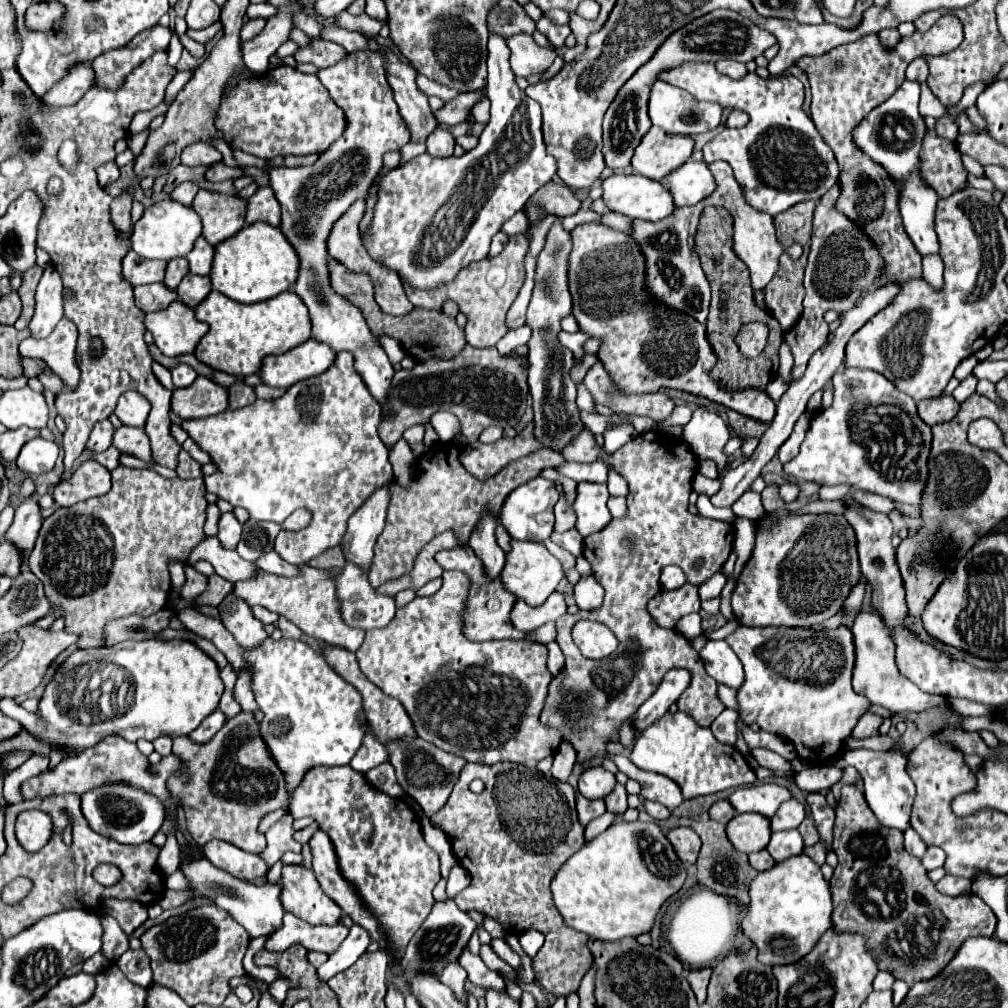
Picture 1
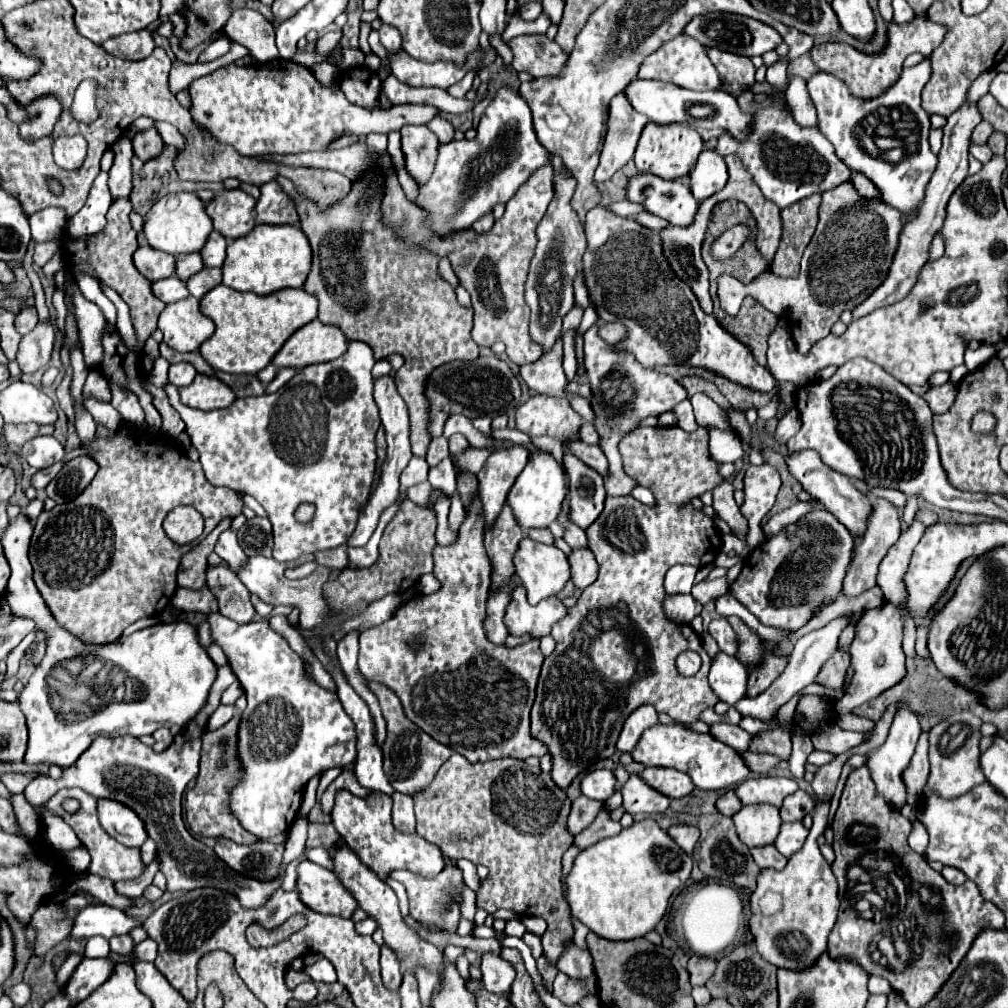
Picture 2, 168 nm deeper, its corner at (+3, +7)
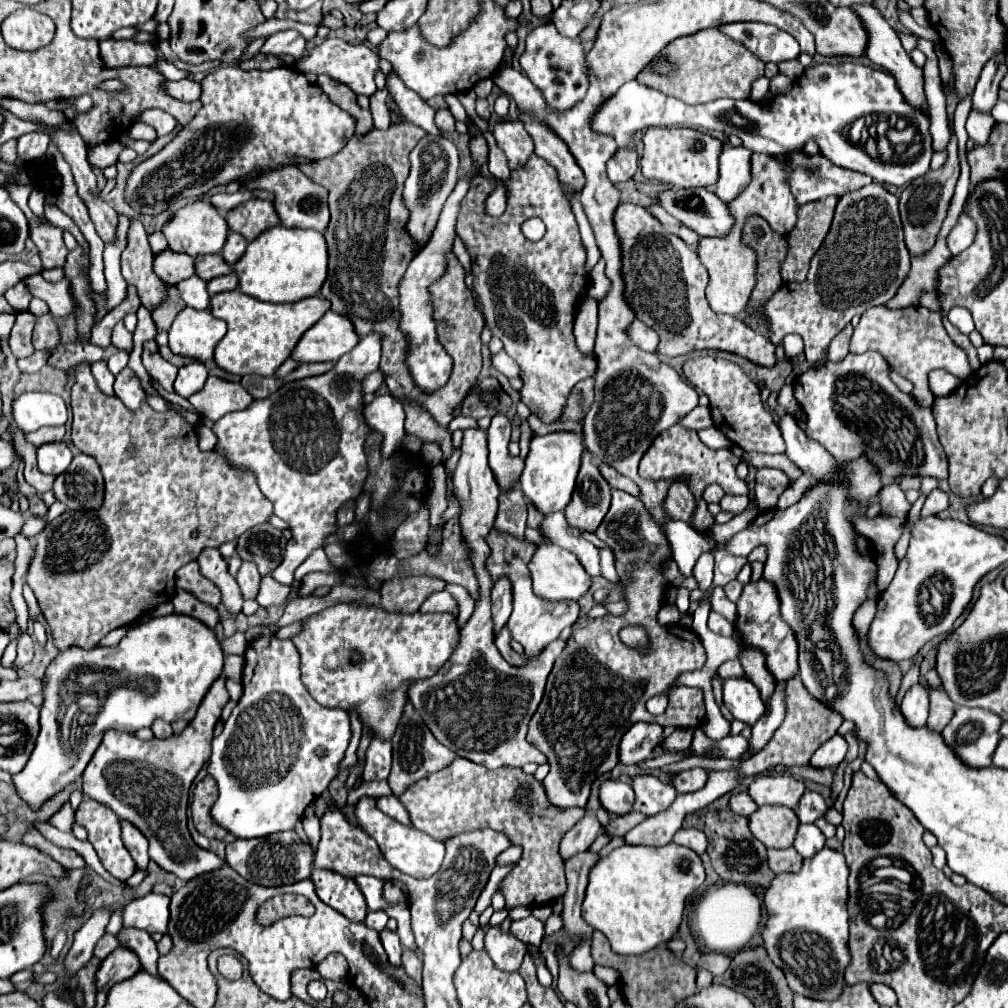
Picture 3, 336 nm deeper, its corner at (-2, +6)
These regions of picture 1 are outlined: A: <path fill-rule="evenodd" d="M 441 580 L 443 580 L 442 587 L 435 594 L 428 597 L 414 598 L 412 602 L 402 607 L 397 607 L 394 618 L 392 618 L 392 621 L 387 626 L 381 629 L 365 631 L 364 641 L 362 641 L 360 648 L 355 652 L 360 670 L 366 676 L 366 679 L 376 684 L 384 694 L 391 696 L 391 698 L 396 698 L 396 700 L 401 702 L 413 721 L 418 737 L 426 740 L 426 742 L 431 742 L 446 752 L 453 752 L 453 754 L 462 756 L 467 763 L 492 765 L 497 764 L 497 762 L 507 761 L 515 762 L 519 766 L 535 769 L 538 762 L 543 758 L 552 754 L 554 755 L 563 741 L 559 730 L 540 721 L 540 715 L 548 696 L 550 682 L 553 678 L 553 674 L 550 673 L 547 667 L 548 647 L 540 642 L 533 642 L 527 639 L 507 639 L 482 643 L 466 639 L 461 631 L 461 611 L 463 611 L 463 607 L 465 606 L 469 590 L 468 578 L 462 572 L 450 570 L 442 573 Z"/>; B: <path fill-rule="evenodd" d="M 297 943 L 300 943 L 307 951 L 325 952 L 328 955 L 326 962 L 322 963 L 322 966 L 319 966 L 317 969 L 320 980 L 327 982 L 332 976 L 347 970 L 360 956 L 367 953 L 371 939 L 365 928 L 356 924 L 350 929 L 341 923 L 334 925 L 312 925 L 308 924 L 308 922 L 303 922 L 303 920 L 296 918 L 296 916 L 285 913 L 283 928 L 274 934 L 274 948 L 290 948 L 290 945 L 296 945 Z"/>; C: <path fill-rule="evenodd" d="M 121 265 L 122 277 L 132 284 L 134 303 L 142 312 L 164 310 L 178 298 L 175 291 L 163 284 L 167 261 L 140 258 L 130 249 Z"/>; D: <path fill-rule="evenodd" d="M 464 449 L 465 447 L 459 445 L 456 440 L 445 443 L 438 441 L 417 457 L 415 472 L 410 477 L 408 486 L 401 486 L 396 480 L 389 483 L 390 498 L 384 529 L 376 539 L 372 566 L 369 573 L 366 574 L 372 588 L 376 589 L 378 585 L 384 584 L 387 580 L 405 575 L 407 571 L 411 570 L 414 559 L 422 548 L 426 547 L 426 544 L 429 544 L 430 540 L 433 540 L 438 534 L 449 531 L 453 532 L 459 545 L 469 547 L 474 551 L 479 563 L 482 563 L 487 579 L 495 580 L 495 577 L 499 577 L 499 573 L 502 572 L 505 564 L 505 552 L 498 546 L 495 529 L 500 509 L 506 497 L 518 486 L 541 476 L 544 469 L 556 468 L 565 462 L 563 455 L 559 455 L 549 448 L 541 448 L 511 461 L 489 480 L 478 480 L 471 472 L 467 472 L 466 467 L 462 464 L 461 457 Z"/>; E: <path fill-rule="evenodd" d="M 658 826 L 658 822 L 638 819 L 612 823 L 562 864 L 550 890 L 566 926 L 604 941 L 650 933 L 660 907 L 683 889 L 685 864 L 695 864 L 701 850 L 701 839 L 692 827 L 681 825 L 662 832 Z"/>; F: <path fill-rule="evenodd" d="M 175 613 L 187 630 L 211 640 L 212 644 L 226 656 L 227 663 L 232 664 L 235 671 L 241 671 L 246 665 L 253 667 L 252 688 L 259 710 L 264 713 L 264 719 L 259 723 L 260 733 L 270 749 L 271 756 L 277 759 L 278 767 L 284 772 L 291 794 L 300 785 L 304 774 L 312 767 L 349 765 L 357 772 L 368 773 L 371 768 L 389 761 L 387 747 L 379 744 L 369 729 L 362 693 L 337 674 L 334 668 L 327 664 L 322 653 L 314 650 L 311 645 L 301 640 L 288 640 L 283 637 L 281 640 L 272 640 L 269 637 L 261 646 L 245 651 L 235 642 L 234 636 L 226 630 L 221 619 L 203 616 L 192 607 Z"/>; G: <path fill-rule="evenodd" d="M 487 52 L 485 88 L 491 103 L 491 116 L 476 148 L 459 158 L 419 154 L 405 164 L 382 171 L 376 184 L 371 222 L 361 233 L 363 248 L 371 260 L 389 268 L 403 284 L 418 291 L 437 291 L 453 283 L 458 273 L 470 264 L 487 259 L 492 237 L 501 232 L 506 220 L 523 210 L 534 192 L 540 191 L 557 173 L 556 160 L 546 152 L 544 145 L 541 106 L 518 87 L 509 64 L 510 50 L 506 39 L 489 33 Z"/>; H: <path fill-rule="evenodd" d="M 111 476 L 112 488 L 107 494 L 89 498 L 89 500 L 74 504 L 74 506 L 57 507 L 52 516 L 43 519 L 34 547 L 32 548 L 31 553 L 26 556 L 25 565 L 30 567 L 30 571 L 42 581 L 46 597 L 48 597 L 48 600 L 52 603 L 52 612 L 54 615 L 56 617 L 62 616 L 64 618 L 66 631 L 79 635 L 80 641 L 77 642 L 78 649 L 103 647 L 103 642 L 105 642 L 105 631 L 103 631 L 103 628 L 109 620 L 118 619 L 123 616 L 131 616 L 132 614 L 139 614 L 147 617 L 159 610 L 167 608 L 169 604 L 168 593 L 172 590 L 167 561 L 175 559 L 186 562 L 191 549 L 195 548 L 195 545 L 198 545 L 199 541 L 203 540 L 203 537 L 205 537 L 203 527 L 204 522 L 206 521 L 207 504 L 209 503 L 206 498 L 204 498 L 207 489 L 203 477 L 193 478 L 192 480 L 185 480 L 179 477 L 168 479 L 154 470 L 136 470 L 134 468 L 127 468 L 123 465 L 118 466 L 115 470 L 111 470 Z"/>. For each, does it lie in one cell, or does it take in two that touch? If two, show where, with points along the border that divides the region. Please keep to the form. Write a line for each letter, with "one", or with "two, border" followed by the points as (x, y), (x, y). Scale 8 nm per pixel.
A: one
B: two, border (349, 929), (337, 947), (328, 955)
C: two, border (162, 283), (159, 281), (150, 282), (133, 287)
D: two, border (497, 518), (487, 512), (479, 520), (469, 536), (467, 546)
E: two, border (666, 832), (667, 840), (677, 857), (684, 864)
F: two, border (369, 729), (361, 745), (349, 760), (349, 764)
G: one
H: one

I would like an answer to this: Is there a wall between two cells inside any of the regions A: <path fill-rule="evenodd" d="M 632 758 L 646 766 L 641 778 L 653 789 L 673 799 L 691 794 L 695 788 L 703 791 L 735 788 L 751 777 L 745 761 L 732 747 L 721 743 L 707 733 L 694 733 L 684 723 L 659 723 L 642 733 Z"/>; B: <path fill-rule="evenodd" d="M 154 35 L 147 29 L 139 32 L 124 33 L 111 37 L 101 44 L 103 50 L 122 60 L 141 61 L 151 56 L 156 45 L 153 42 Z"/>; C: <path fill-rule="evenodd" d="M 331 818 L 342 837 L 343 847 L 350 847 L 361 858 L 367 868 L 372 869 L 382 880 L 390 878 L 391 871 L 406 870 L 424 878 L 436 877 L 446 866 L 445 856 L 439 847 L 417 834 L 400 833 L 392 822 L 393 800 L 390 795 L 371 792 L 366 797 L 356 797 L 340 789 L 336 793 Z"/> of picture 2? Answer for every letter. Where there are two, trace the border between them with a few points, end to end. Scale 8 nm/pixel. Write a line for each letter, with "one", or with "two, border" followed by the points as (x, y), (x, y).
A: two, border (646, 766), (664, 766), (681, 770), (688, 775), (696, 787)
B: one
C: one

